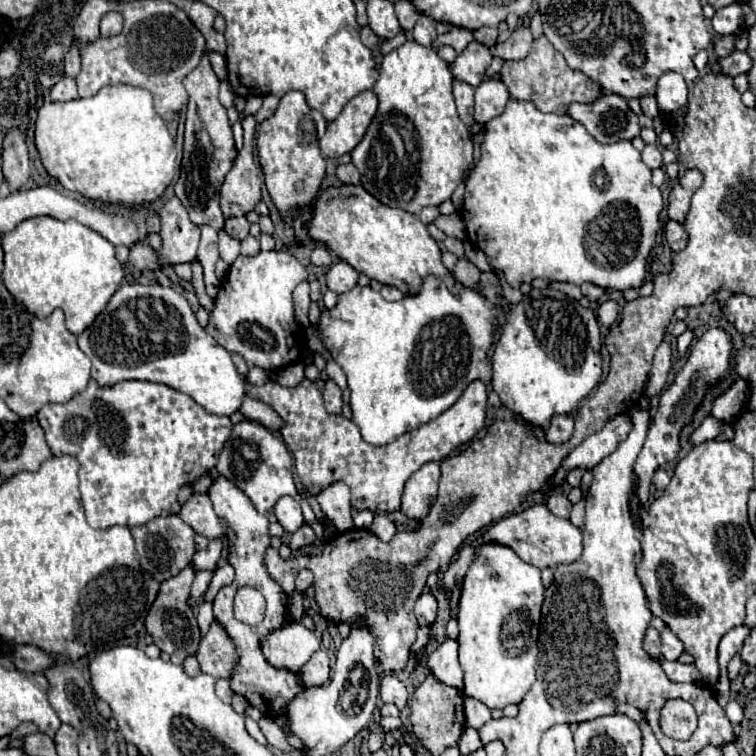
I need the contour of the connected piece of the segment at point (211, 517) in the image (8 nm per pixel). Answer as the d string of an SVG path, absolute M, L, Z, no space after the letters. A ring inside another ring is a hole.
M192 493L190 499L182 505L178 515L198 535L204 535L208 539L216 539L216 537L224 535L224 525L218 519L218 515L214 513L214 507L206 493Z

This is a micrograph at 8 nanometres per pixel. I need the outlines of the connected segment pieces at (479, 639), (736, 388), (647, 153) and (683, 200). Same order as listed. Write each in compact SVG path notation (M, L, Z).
M482 545L478 559L464 577L456 615L466 695L490 709L504 709L524 699L536 681L536 643L542 603L544 585L538 567L524 563L504 545Z
M738 379L724 395L714 401L712 415L724 423L732 423L748 403L748 385L746 381Z
M646 145L644 151L642 151L642 161L650 167L650 169L656 169L656 167L662 167L662 155L660 155L660 147L658 145Z
M688 169L686 175L678 181L678 185L672 189L670 199L668 199L668 217L684 223L686 215L690 211L690 199L694 191L702 185L702 173L698 169Z

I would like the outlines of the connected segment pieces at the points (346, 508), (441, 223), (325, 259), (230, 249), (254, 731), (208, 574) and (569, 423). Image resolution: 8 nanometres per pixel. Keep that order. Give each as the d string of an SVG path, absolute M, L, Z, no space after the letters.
M338 481L332 483L330 487L322 489L316 495L322 511L326 513L326 517L338 527L338 531L348 531L354 527L352 523L352 507L350 507L350 489L346 487L346 483Z
M454 213L454 215L440 215L440 217L436 217L434 219L434 225L438 227L438 229L442 229L448 237L456 237L456 239L466 239L466 235L468 235L464 225L461 223L461 220L458 218L458 213Z
M316 247L316 249L312 251L310 261L312 261L312 265L316 265L316 267L328 267L328 265L332 265L332 255L330 255L330 251L328 251L326 247Z
M218 231L218 241L220 241L220 257L232 263L240 255L240 241L230 237L226 231Z
M247 717L245 721L245 726L252 738L254 738L262 745L267 745L267 740L264 737L263 733L260 731L259 725L256 721Z
M198 571L198 573L196 573L196 579L194 579L194 583L192 583L190 595L192 595L192 597L204 595L206 589L208 589L208 585L210 585L210 581L212 581L212 577L214 577L214 571Z
M554 415L550 427L546 429L546 439L550 443L566 443L572 435L572 429L574 429L572 415Z

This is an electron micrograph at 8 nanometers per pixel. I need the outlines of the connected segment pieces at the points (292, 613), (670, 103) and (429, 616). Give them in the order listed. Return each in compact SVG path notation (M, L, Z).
M290 593L288 595L288 605L286 605L286 613L290 621L300 621L304 615L304 605L302 605L302 595L300 593Z
M668 71L664 73L658 83L656 83L656 101L658 101L658 109L664 113L670 111L678 111L680 107L686 105L686 95L688 95L688 87L682 75Z
M424 591L420 599L416 601L416 619L422 627L432 627L436 623L436 613L438 613L438 603L436 597L430 591Z

